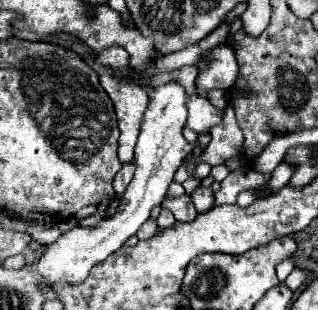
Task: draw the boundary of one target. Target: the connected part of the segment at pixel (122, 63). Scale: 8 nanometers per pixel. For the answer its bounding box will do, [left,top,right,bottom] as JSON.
[92,45,148,163]

